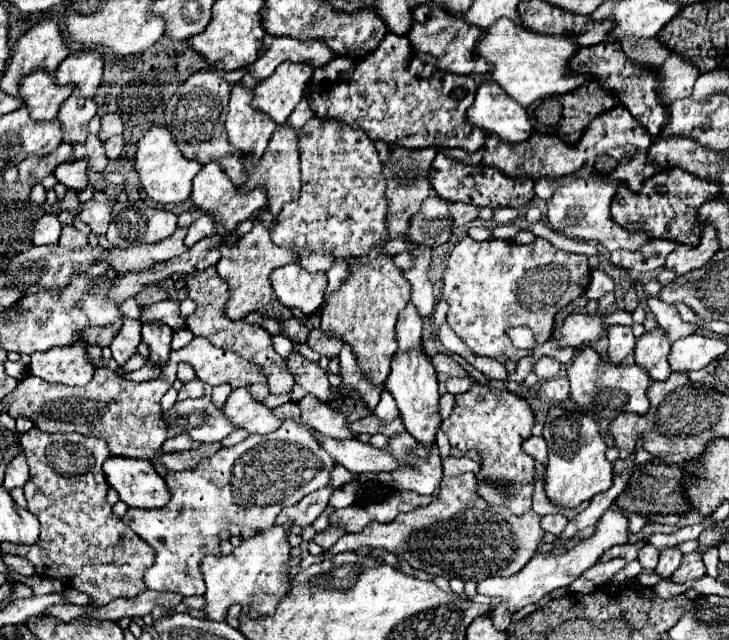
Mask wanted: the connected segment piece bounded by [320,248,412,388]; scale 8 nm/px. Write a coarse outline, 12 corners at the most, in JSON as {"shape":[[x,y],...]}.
{"shape":[[384,248],[352,260],[324,306],[324,332],[378,388],[412,288]]}

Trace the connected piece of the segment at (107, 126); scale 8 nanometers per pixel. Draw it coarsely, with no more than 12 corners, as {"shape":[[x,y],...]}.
{"shape":[[104,114],[98,138],[106,142],[122,134],[124,124],[118,114]]}

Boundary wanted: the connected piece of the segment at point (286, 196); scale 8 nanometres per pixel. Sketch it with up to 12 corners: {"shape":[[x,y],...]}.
{"shape":[[278,126],[240,190],[268,192],[276,216],[300,196],[296,130]]}

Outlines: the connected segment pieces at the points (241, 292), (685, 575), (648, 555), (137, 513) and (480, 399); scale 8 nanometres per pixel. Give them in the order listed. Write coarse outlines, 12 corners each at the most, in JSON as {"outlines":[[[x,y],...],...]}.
{"outlines":[[[260,222],[216,264],[230,296],[224,312],[244,320],[272,298],[268,274],[296,262]],[[698,552],[682,556],[671,581],[684,584],[706,574]],[[646,544],[638,554],[644,570],[654,570],[660,552]],[[302,420],[168,470],[124,524],[156,552],[146,586],[204,595],[228,524],[270,528],[336,462]],[[474,384],[442,430],[478,450],[478,494],[516,516],[532,508],[534,412]]]}

